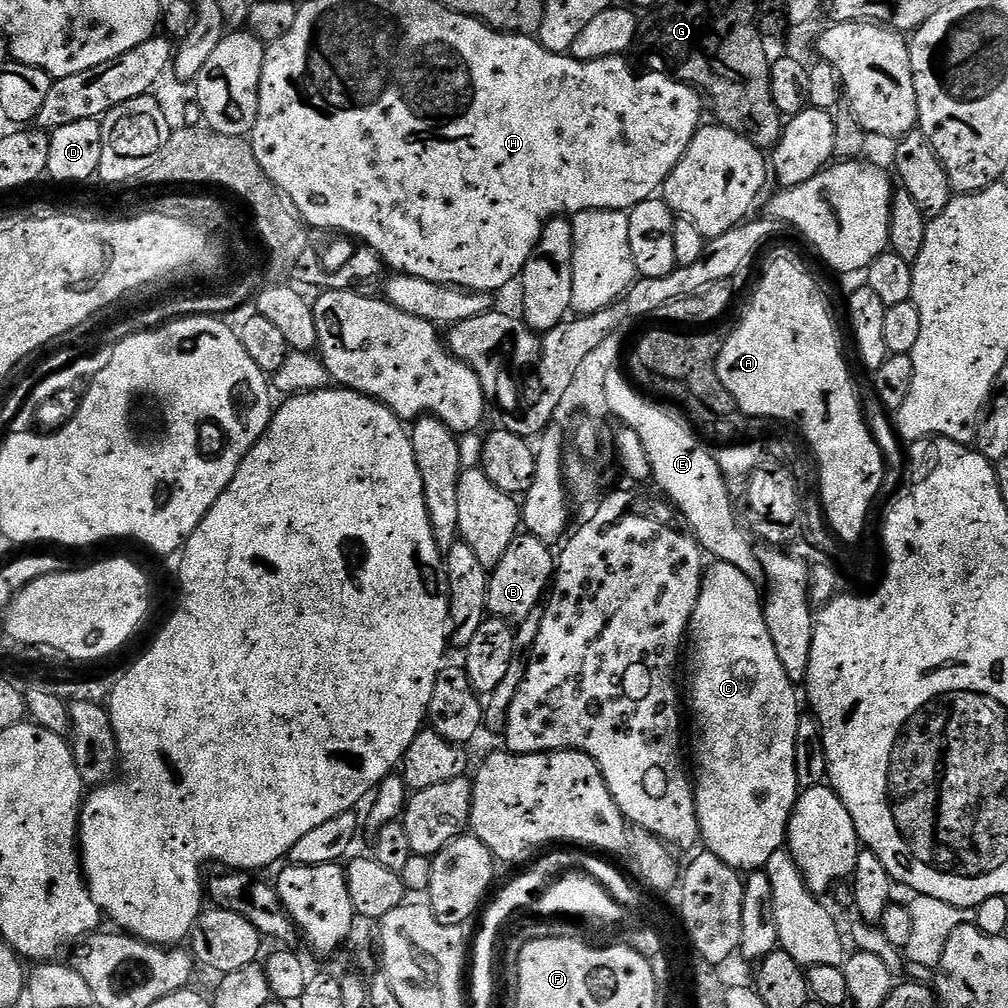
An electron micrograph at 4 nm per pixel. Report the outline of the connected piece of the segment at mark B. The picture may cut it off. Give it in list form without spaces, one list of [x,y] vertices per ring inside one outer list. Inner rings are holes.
[[[517,534],[514,542],[510,542],[506,554],[502,554],[502,562],[491,569],[488,577],[488,610],[495,619],[524,622],[539,602],[541,605],[556,571],[556,560],[552,551],[538,537],[527,534]]]

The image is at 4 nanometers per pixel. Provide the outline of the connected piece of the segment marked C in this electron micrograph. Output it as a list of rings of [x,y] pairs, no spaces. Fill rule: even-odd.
[[[716,560],[704,569],[704,577],[700,580],[698,602],[694,606],[694,614],[688,623],[687,639],[692,644],[692,716],[696,719],[696,732],[700,735],[700,749],[696,752],[696,768],[694,764],[694,791],[696,794],[696,813],[700,827],[700,840],[707,851],[718,854],[726,866],[747,874],[765,867],[767,859],[775,851],[783,849],[788,839],[788,823],[796,805],[796,797],[802,789],[796,773],[796,739],[798,738],[798,722],[802,715],[802,700],[796,697],[797,685],[786,674],[782,662],[778,659],[778,650],[774,650],[774,638],[770,638],[770,630],[766,626],[761,589],[738,570],[738,566],[730,566],[726,562]]]

